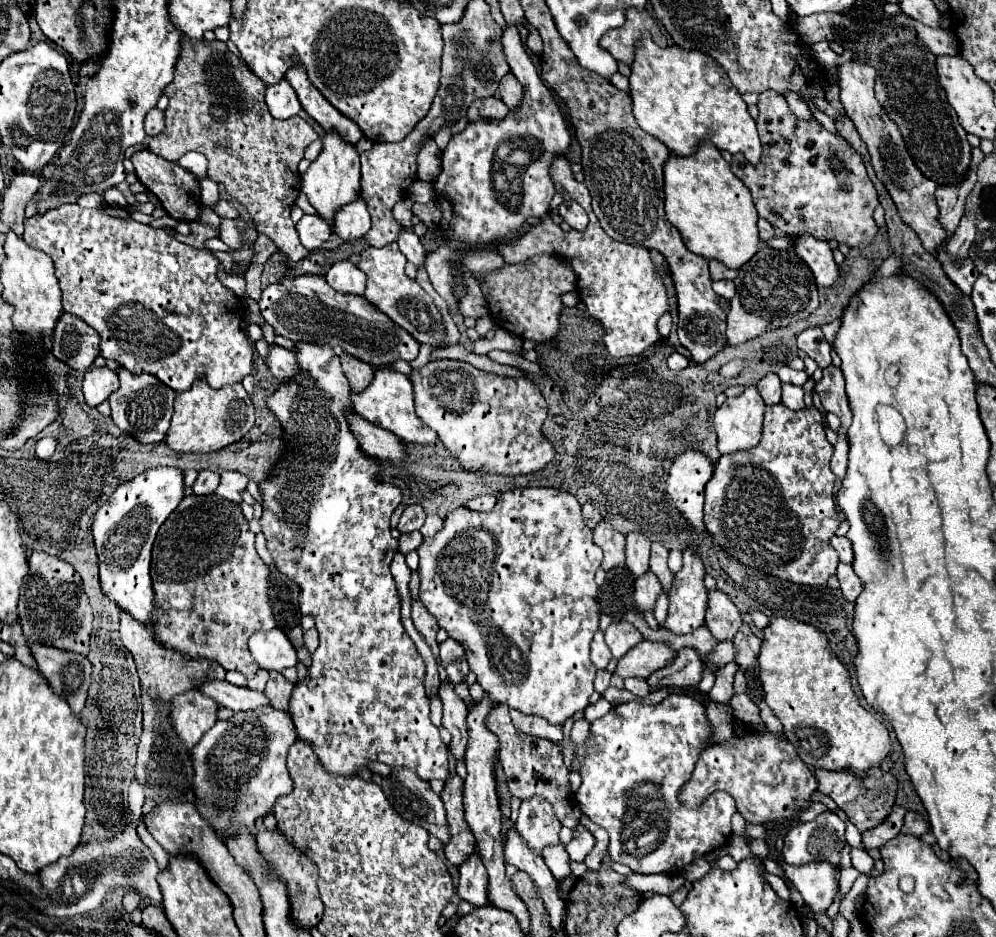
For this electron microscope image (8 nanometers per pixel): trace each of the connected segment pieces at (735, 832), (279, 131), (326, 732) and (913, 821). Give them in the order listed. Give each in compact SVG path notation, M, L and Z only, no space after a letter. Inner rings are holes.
M736 812L736 816L732 818L732 836L742 836L746 842L750 842L752 838L746 834L746 822L744 822L744 818Z
M184 36L180 46L182 50L180 62L176 62L176 78L164 90L164 94L170 98L166 108L166 128L158 136L150 138L148 150L166 160L178 160L190 150L204 154L208 158L208 176L222 184L234 200L246 206L256 230L266 234L278 246L278 252L286 256L284 266L294 268L298 260L308 256L308 250L300 246L294 222L290 220L290 208L296 202L302 186L298 164L304 158L306 146L318 138L316 130L300 116L288 120L272 118L264 102L264 82L256 78L250 68L246 68L246 64L228 50L224 42L192 40Z
M298 344L298 352L296 358L300 362L300 374L290 380L290 382L282 382L280 388L268 398L268 408L276 414L276 418L280 420L282 428L284 428L284 438L286 438L286 454L280 460L280 464L276 466L274 474L264 480L260 484L260 492L264 498L264 516L260 520L262 526L262 534L266 536L266 548L270 550L278 570L282 574L286 574L292 582L298 584L300 588L300 610L302 614L310 614L316 618L316 630L320 634L320 644L316 648L316 652L312 654L312 666L308 668L308 676L302 684L296 684L292 690L292 698L290 698L290 716L292 722L296 726L296 732L300 738L312 742L312 748L316 750L322 766L328 772L340 774L340 776L356 776L356 772L360 768L366 766L366 762L384 762L390 768L410 768L414 770L422 780L446 780L448 778L448 754L446 754L446 744L442 742L438 728L432 724L428 712L430 712L430 702L424 690L424 660L418 654L414 642L410 640L410 636L406 634L402 622L400 622L400 596L398 596L398 588L396 582L390 574L390 562L394 558L394 554L398 552L398 542L396 538L390 536L390 514L394 512L394 508L402 502L402 492L400 488L388 486L380 482L380 466L370 460L362 450L360 444L356 442L356 438L352 436L352 432L348 430L348 422L344 418L344 412L352 410L352 402L350 402L350 386L348 380L340 368L340 358L332 352L330 346L318 346L318 344Z
M908 812L904 816L904 826L902 834L912 834L912 836L922 836L928 832L928 824L920 812Z

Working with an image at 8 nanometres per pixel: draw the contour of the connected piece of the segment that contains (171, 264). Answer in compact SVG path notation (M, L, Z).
M64 204L56 210L50 210L48 214L42 214L42 216L36 214L32 218L28 218L24 222L24 242L44 250L52 258L54 268L56 268L56 278L58 278L58 284L60 284L60 290L62 290L62 308L64 308L64 312L70 312L70 314L82 318L88 326L92 326L98 332L98 336L100 336L100 354L106 360L116 360L122 368L126 368L132 374L148 372L148 374L156 376L160 382L164 382L168 388L172 388L174 392L190 390L192 382L198 380L198 378L204 378L208 382L208 386L212 386L212 388L222 388L226 384L242 382L244 376L252 374L252 370L254 370L254 358L252 358L254 350L252 350L252 342L250 342L250 338L246 336L246 330L244 330L242 300L218 280L220 262L210 250L190 248L190 246L178 242L176 238L172 238L166 230L162 230L162 228L156 230L152 226L134 222L130 216L120 218L118 208L104 206L104 208L98 208L98 210L88 210L88 208L80 208L78 204Z

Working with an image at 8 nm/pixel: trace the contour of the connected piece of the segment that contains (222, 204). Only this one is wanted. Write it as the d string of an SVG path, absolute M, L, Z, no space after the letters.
M220 200L220 202L216 204L214 212L216 212L218 216L222 216L222 218L232 218L232 220L240 218L240 212L238 212L238 210L228 202L228 200Z

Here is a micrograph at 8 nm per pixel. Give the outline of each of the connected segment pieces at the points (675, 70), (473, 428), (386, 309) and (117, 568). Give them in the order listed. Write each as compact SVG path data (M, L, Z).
M640 38L632 62L630 98L638 126L678 156L688 156L698 142L710 140L718 150L742 152L748 162L760 162L762 144L756 122L746 112L746 102L732 86L724 68L702 52L690 52L676 44L660 48L652 38Z
M456 360L428 362L408 378L412 380L416 416L438 434L464 468L516 476L542 470L554 458L552 444L540 432L548 406L528 378L488 374Z
M396 242L384 246L384 248L366 248L358 262L358 268L368 276L364 298L370 304L374 304L378 310L382 310L400 328L408 330L408 334L412 334L412 338L416 338L416 342L428 344L434 348L442 348L448 344L446 330L442 324L442 314L440 314L438 306L434 304L434 300L422 290L422 286L404 274L404 266L406 266L406 258L398 250Z
M152 468L138 474L130 482L120 484L92 518L100 590L120 610L132 614L132 618L138 622L148 622L150 614L156 610L152 602L154 592L150 578L150 552L158 528L184 498L182 490L184 482L178 468Z

